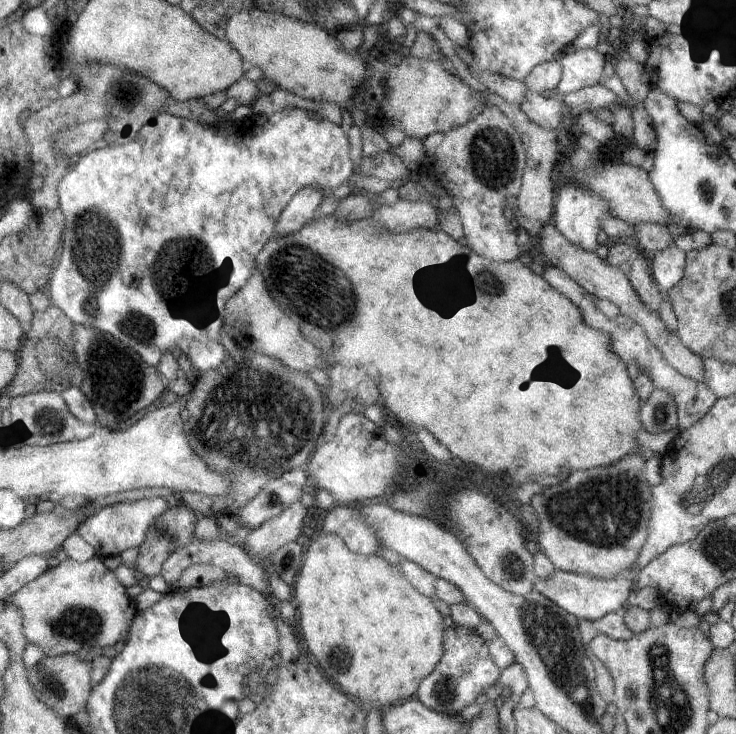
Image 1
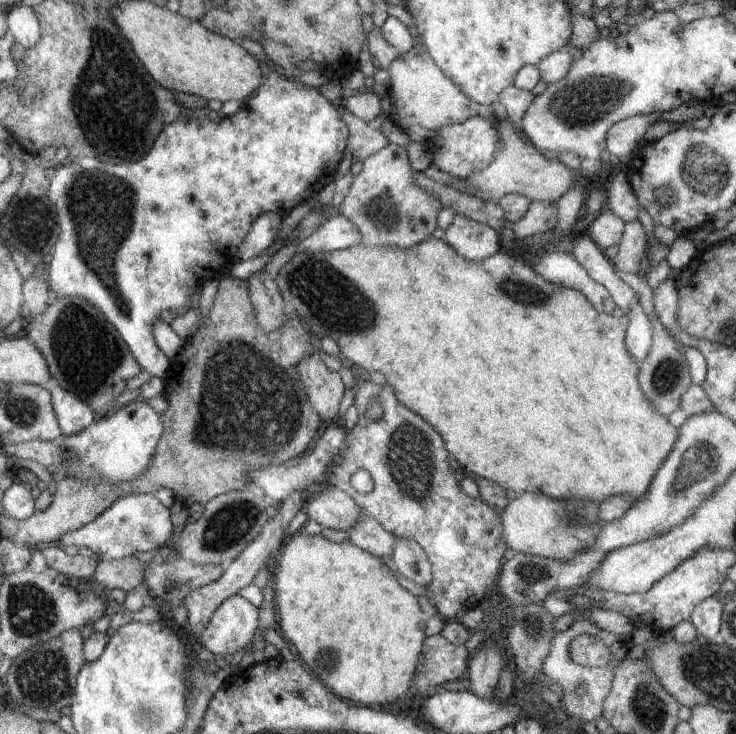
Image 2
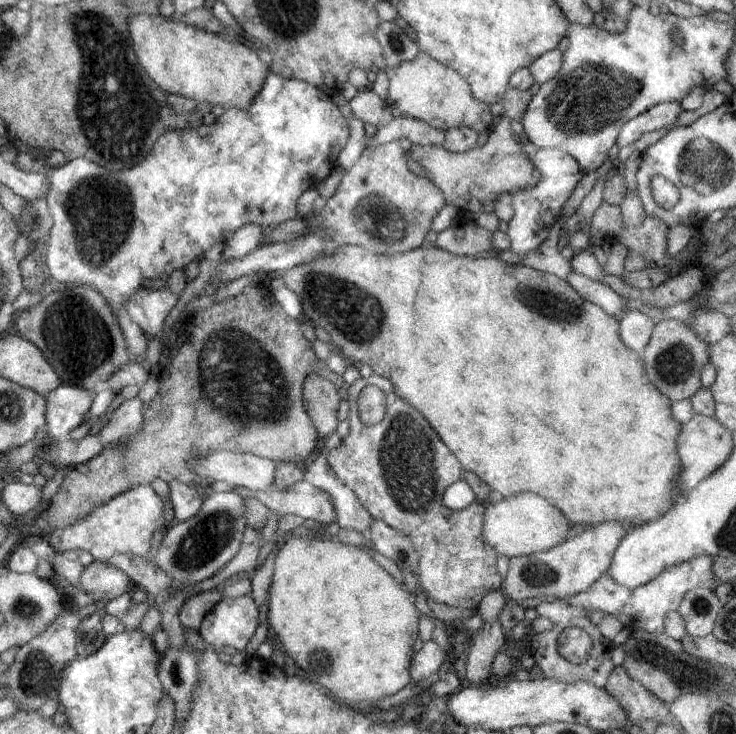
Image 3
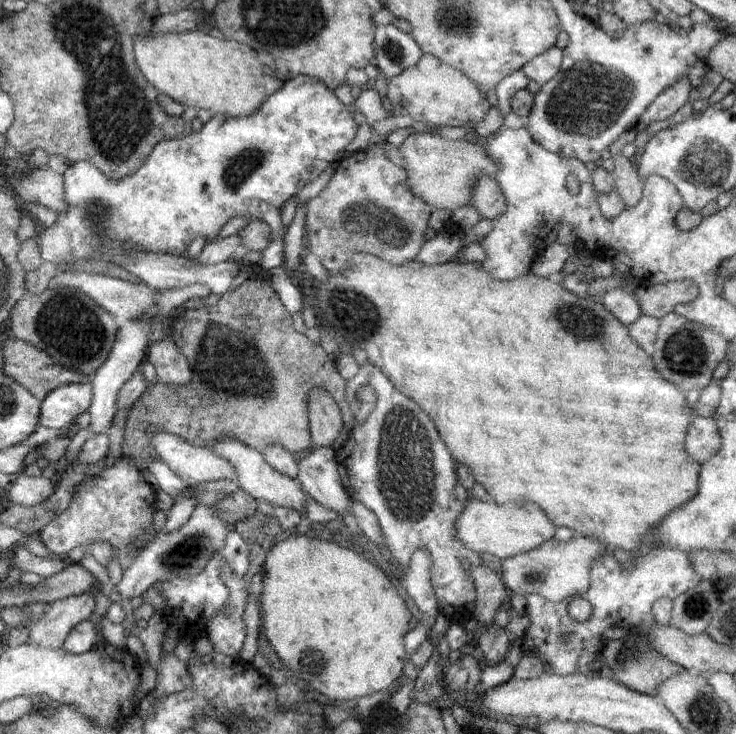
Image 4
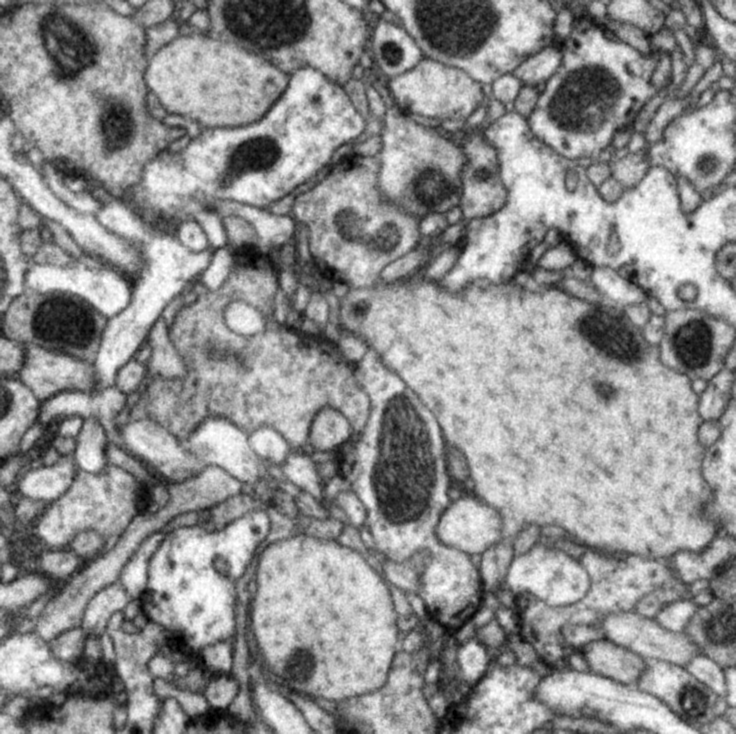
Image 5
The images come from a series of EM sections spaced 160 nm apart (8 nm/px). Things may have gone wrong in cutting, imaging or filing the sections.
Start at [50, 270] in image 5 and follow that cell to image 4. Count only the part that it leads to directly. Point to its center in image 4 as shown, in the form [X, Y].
[125, 301]

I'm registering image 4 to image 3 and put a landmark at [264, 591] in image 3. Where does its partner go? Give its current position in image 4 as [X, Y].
[264, 591]

